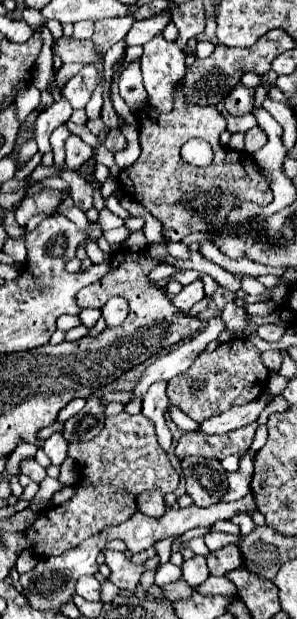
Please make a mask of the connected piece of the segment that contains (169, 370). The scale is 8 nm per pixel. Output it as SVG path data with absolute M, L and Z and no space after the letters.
M212 318L208 326L204 326L196 336L180 342L176 350L168 352L166 356L160 356L154 364L150 364L142 378L136 382L136 386L132 388L134 398L124 406L124 412L130 415L140 414L142 408L142 396L148 392L148 386L152 386L154 382L170 382L176 374L182 374L188 370L188 366L194 362L194 358L204 352L206 344L210 340L216 340L218 334L224 330L224 322L222 318Z

